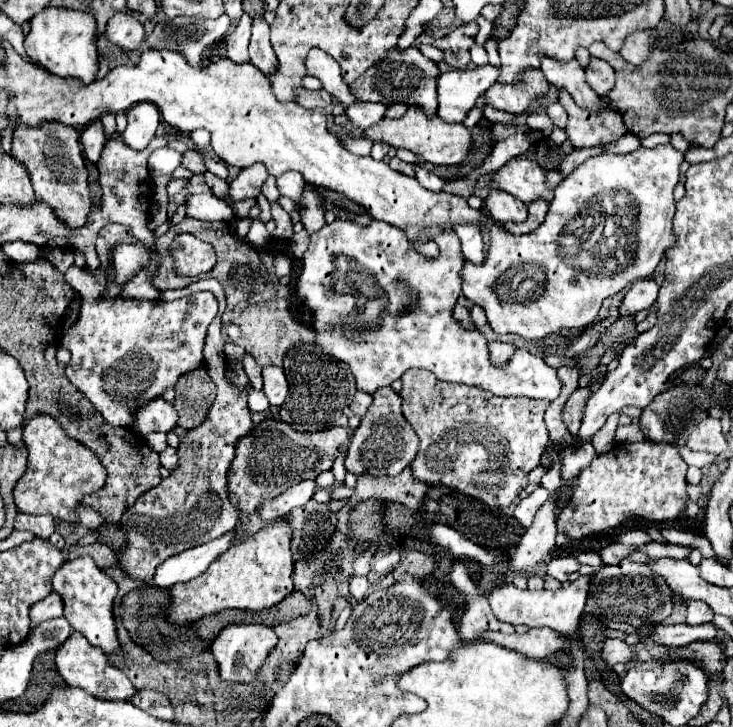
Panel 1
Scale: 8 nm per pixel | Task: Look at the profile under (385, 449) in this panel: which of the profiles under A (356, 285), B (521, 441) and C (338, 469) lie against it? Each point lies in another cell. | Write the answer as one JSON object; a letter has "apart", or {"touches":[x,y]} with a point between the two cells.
{"A":{"touches":[381,387]},"B":{"touches":[412,428]},"C":{"touches":[344,463]}}

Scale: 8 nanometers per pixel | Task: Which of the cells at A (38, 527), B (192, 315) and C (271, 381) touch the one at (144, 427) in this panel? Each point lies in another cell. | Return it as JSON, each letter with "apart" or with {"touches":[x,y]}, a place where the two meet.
{"A":"apart","B":{"touches":[142,406]},"C":"apart"}

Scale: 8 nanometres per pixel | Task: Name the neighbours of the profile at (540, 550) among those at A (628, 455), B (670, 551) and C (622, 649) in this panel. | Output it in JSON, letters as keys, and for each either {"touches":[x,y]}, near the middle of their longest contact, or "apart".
{"A":{"touches":[556,522]},"B":"apart","C":"apart"}

